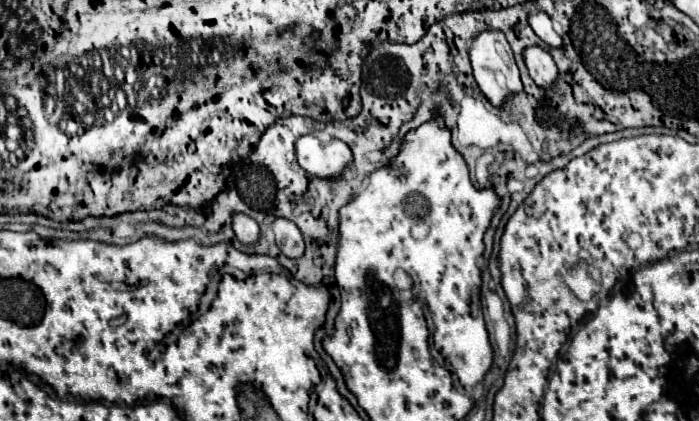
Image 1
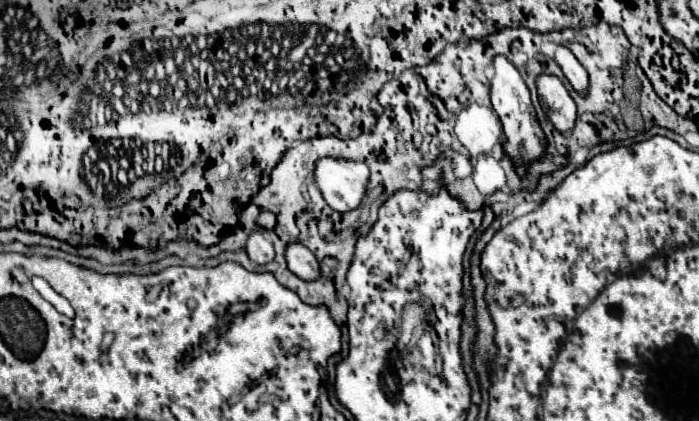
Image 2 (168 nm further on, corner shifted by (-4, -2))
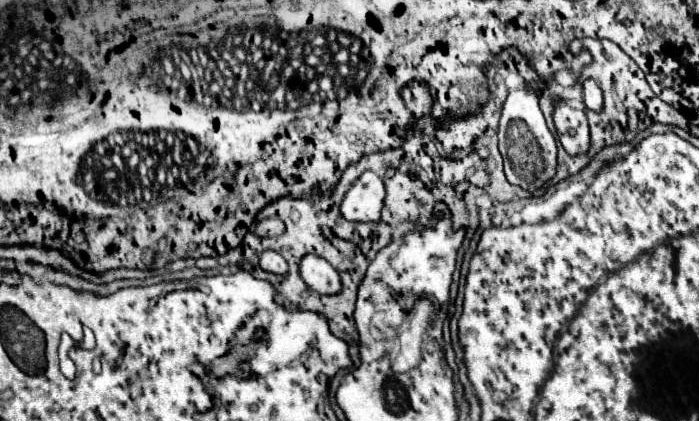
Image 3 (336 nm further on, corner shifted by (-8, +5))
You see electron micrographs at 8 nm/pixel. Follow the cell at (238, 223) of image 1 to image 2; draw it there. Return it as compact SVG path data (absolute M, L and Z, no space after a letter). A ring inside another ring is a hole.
M252 232L246 244L246 252L254 264L268 264L274 260L274 248L272 242L262 236L262 232Z

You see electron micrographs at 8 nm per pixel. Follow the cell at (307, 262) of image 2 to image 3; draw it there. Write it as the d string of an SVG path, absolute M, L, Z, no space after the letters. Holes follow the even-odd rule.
M308 253L300 259L300 275L308 287L312 287L314 291L318 291L322 295L334 295L342 287L338 271L332 269L332 265L328 265L328 261L324 261L322 257L316 257L312 253Z

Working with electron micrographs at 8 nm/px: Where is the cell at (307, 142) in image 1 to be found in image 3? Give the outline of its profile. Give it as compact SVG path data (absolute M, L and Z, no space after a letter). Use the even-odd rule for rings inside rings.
M364 171L346 191L340 211L348 221L378 221L384 201L384 183L372 171Z

